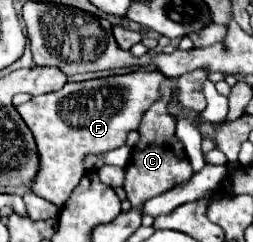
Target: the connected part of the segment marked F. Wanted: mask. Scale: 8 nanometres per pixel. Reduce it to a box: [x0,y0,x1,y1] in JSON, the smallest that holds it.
[18,70,164,208]

